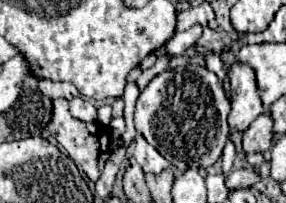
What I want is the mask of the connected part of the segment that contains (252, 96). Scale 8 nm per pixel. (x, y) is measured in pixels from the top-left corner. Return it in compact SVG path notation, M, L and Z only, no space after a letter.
M234 62L230 70L230 100L230 134L248 130L248 126L266 112L256 90L256 76L252 74L252 70L248 70L248 66L240 66L240 62Z

